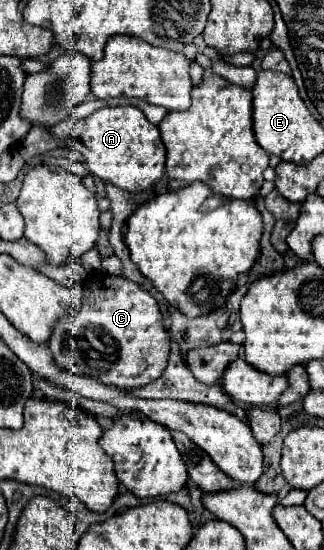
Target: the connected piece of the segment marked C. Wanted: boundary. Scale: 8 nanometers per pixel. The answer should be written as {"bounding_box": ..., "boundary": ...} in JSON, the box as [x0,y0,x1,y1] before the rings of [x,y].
{"bounding_box":[46,276,170,390],"boundary":[[[102,276],[96,282],[94,290],[90,284],[84,286],[82,308],[74,316],[60,318],[54,324],[46,346],[52,354],[52,360],[56,362],[56,366],[60,370],[76,368],[76,370],[84,372],[86,376],[96,378],[102,384],[110,384],[120,390],[128,390],[128,388],[144,386],[162,374],[166,360],[168,360],[168,352],[170,352],[170,338],[162,326],[160,308],[150,292],[146,292],[140,284],[126,280],[122,276]]]}

